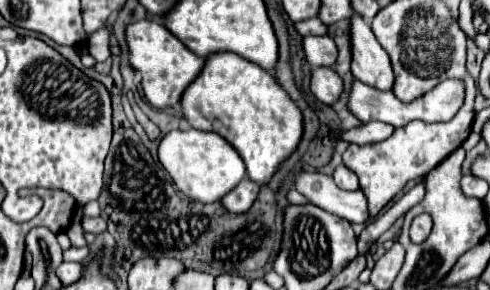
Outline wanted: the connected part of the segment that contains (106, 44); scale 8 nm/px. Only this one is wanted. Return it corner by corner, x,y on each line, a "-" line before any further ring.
104,26
98,32
88,36
90,54
96,58
96,62
104,62
110,56
110,28

